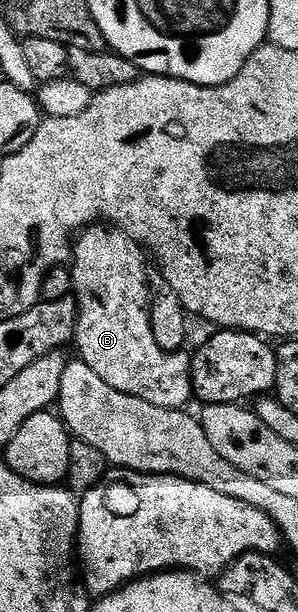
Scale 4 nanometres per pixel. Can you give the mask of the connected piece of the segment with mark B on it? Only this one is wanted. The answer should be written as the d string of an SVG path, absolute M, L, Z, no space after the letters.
M91 225L77 236L72 247L72 257L78 260L79 290L76 293L77 319L72 343L73 346L78 346L77 358L88 365L88 369L92 369L92 373L96 373L100 381L108 381L112 389L140 397L140 401L148 401L148 405L156 405L160 409L182 409L187 406L186 402L191 402L194 393L190 355L185 350L160 349L160 345L156 345L156 337L152 337L148 294L146 295L146 263L142 260L142 255L144 256L143 248L125 231L109 225L104 225L101 231Z

